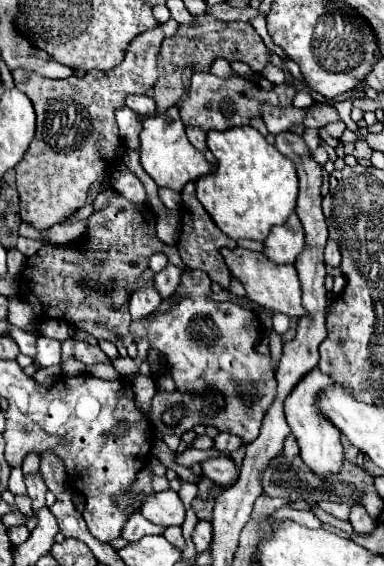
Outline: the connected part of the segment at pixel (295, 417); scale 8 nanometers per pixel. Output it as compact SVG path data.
M318 367L312 369L312 373L308 373L298 385L296 389L288 395L288 399L284 401L284 413L286 413L286 421L292 429L292 435L296 437L298 445L300 445L300 457L302 461L318 475L318 477L328 477L328 475L336 475L344 461L344 447L340 443L340 431L336 427L330 425L330 421L326 421L318 411L316 411L316 397L320 393L320 389L324 389L326 385L330 385L332 379L328 375L324 375Z

